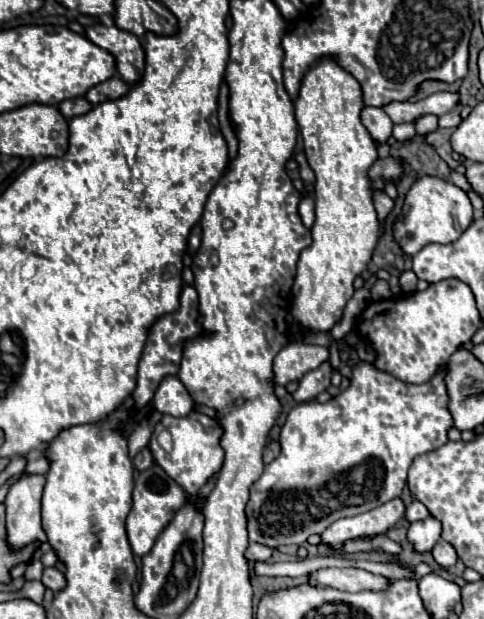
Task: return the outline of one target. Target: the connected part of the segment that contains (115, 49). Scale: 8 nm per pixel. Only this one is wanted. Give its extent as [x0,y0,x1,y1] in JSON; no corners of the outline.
[86,24,144,84]

